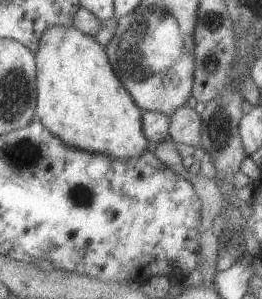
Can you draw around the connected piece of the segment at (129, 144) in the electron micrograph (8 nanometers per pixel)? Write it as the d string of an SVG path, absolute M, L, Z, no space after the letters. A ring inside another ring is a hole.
M57 25L43 35L37 54L37 119L68 145L128 160L152 149L144 133L143 109L116 73L105 45L76 26Z

